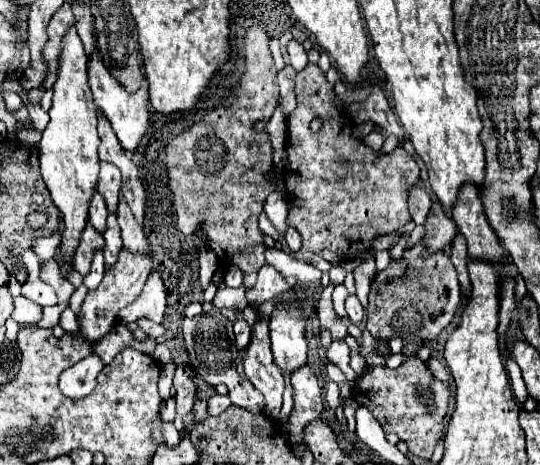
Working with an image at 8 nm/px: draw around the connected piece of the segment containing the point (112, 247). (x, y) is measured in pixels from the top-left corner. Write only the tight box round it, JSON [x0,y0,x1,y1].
[104,214,122,268]

